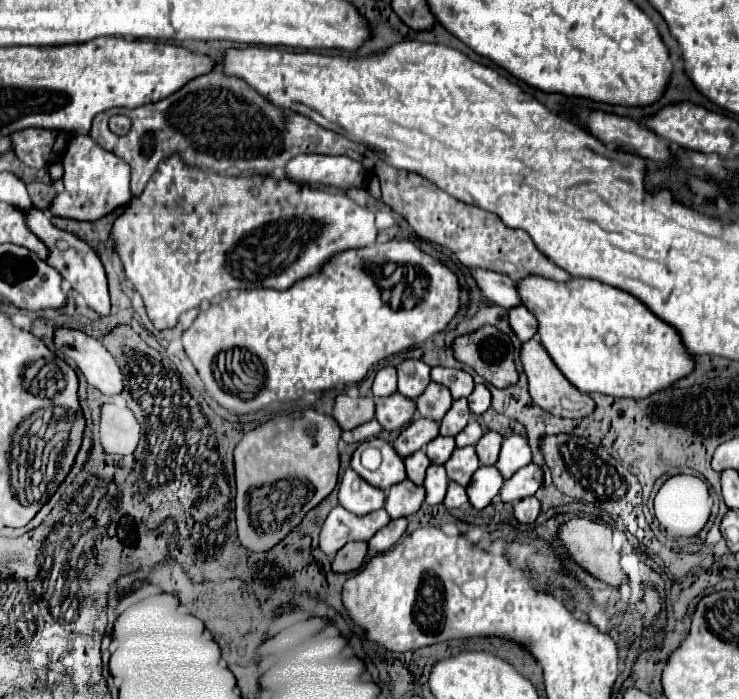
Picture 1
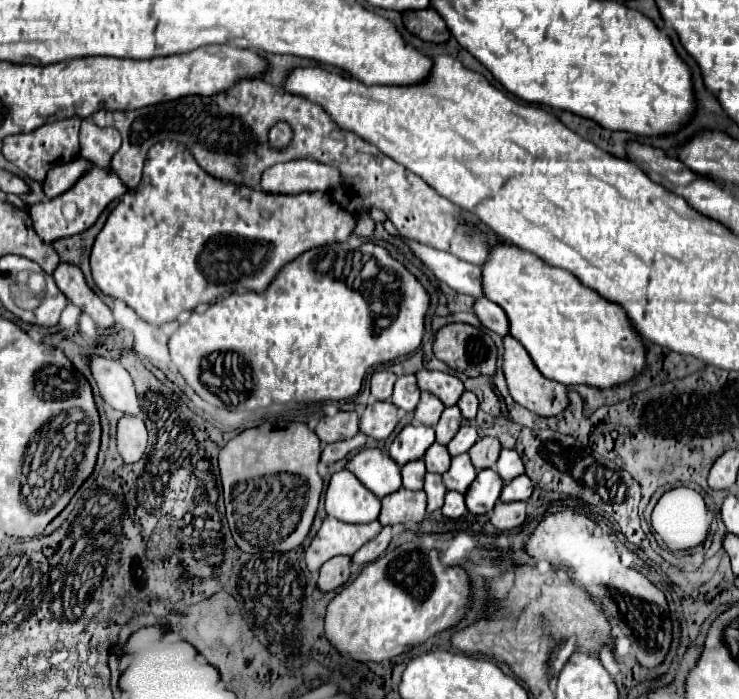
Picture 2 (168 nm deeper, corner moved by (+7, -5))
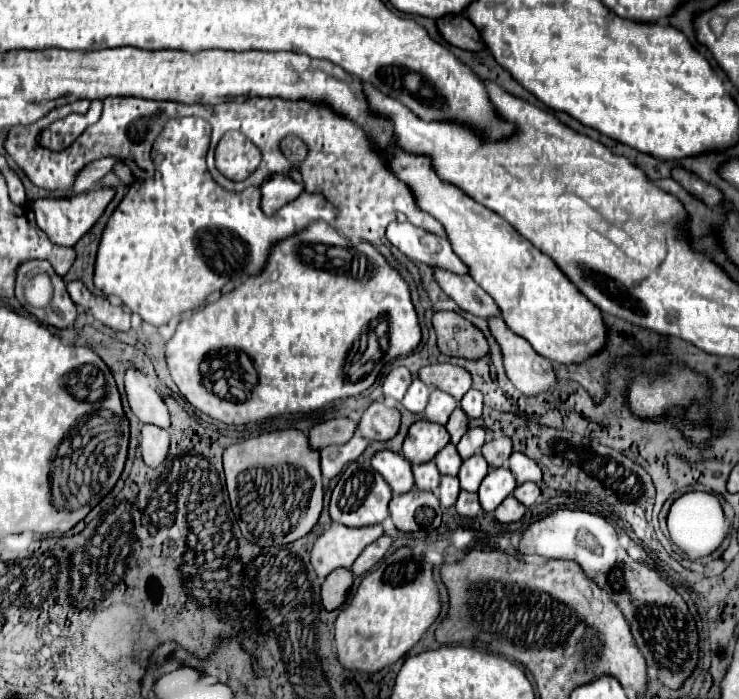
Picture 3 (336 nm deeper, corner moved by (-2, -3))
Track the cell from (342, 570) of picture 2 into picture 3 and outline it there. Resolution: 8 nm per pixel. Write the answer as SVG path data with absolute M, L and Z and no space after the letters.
M337 568L333 570L323 586L321 586L321 602L327 610L335 610L337 606L341 606L345 602L347 590L353 584L353 574L349 568Z

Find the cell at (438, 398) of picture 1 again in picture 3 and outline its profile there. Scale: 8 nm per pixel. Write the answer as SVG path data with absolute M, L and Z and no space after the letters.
M431 392L429 404L425 408L425 418L435 424L447 424L449 414L455 410L455 406L457 406L457 402L453 396L449 396L445 392Z

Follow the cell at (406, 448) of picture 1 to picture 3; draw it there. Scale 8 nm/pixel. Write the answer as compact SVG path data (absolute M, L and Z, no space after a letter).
M417 420L411 424L409 434L403 442L401 454L411 464L423 464L435 458L435 454L449 442L445 426L431 424L429 420Z

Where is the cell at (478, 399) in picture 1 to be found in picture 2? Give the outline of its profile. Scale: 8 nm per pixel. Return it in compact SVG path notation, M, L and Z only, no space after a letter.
M464 392L458 400L458 408L466 420L474 420L474 416L478 412L478 398L472 392Z

